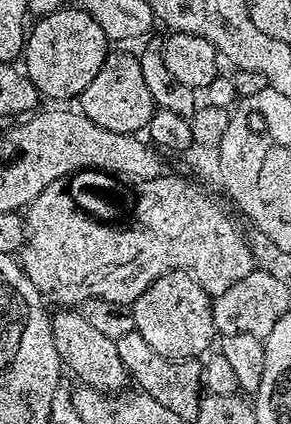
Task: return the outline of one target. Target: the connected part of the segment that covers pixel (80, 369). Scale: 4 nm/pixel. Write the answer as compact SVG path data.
M59 309L51 315L51 329L53 331L53 345L57 347L57 353L61 360L62 366L67 367L73 374L79 378L78 382L85 387L92 387L95 391L104 393L119 393L124 390L123 386L128 386L129 376L125 365L121 365L121 357L117 354L117 345L115 340L105 337L105 333L97 333L89 321L75 309Z

